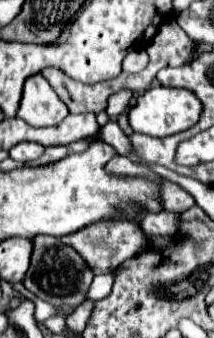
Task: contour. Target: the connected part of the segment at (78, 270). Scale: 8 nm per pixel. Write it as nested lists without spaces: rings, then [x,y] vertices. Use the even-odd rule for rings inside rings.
[[[38,235],[32,239],[32,243],[34,251],[30,269],[24,279],[24,287],[36,297],[48,301],[50,305],[72,305],[72,307],[82,305],[86,301],[86,293],[94,279],[94,273],[88,267],[88,263],[78,253],[74,253],[70,245],[64,245],[58,237]]]

